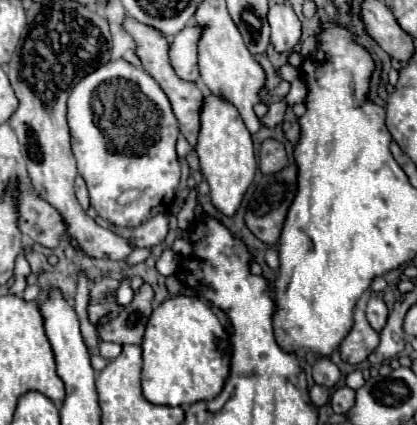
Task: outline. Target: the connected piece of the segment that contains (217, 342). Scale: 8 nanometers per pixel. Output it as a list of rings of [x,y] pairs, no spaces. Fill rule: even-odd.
[[[185,294],[167,298],[159,308],[153,310],[141,342],[143,396],[151,404],[161,406],[185,406],[215,398],[221,392],[229,372],[225,340],[225,326],[205,300]]]

